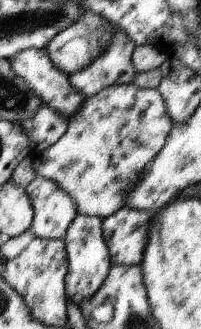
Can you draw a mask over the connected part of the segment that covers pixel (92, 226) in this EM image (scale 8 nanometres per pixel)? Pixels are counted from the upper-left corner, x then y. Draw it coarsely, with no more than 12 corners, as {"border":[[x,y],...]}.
{"border":[[78,215],[63,241],[70,303],[90,300],[112,266],[101,218]]}

